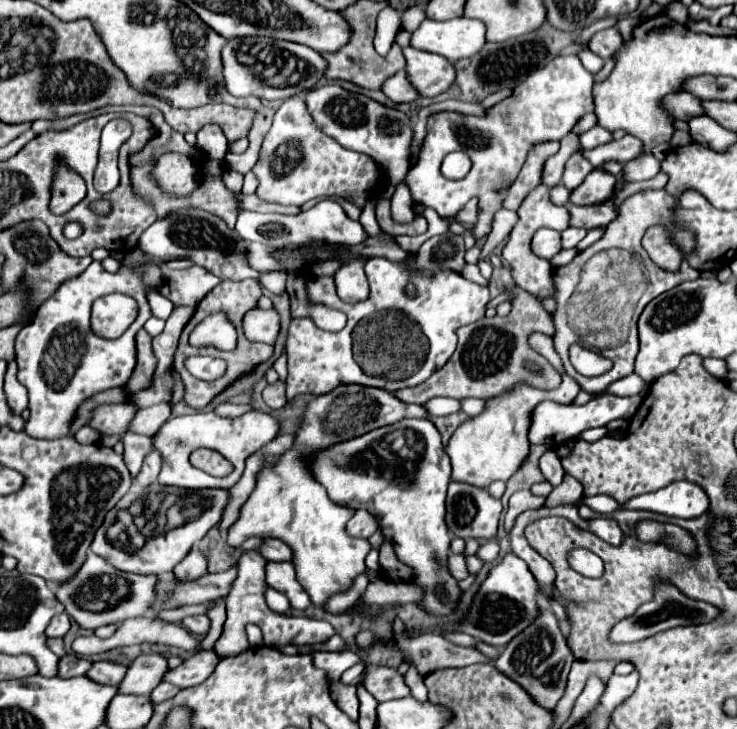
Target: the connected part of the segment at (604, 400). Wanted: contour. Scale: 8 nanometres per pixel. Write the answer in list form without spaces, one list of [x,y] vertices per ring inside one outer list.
[[[613,394],[595,396],[587,404],[583,404],[583,406],[575,406],[575,404],[563,406],[563,404],[549,402],[549,400],[547,402],[541,402],[531,412],[529,442],[531,444],[551,444],[551,446],[555,446],[557,442],[573,440],[573,438],[577,438],[587,428],[605,426],[607,422],[611,422],[615,418],[629,420],[637,412],[639,404],[641,404],[641,396],[613,396]]]

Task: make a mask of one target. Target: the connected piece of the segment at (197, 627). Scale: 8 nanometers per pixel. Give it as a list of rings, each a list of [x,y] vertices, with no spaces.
[[[187,616],[187,618],[183,618],[183,626],[189,632],[205,634],[205,632],[209,632],[209,618],[207,616]]]

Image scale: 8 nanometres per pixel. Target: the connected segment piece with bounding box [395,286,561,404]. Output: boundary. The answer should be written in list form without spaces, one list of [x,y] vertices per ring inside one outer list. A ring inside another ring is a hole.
[[[511,286],[513,290],[513,302],[511,302],[511,312],[505,318],[487,318],[483,324],[469,324],[457,328],[459,344],[455,354],[449,358],[445,368],[437,370],[425,384],[419,384],[417,388],[407,388],[407,390],[397,390],[395,396],[407,404],[425,404],[427,400],[435,396],[449,396],[449,398],[491,398],[491,396],[501,396],[515,388],[515,384],[527,384],[533,388],[541,390],[551,390],[561,384],[561,374],[529,346],[529,336],[533,332],[543,332],[547,336],[555,334],[553,318],[551,314],[543,308],[543,304],[529,296],[529,292],[519,290]],[[525,360],[537,362],[543,372],[541,374],[531,374],[525,368]]]

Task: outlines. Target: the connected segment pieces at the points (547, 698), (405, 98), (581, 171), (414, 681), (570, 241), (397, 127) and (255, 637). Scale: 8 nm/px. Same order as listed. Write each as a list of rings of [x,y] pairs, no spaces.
[[[541,610],[535,624],[531,624],[525,632],[515,636],[505,646],[499,660],[495,662],[495,666],[507,678],[511,678],[519,686],[523,686],[529,692],[529,696],[533,698],[533,702],[539,704],[545,710],[555,708],[555,704],[563,696],[571,664],[573,664],[573,654],[571,654],[571,650],[567,646],[567,640],[561,634],[555,616],[551,612],[547,612],[547,610]]]
[[[401,70],[395,76],[391,76],[385,84],[383,84],[383,92],[393,100],[393,102],[413,102],[419,98],[419,92],[411,86],[407,72]]]
[[[575,152],[567,164],[565,164],[565,174],[563,174],[563,186],[567,190],[575,190],[583,180],[585,176],[593,170],[593,166],[581,156],[581,152]]]
[[[411,666],[409,672],[407,672],[407,678],[409,678],[409,688],[411,688],[411,694],[417,700],[424,702],[427,700],[427,688],[425,688],[425,682],[423,682],[423,676],[417,674],[417,670]]]
[[[567,228],[561,232],[561,242],[563,242],[563,248],[575,248],[583,238],[585,238],[585,230],[583,228]]]
[[[325,84],[307,94],[307,108],[315,116],[317,126],[337,140],[347,150],[357,150],[381,164],[386,180],[396,185],[401,182],[410,169],[411,142],[413,128],[405,112],[387,108],[363,94],[347,92],[337,84]]]
[[[248,624],[246,626],[246,633],[250,647],[263,646],[263,635],[259,626],[255,624]]]

